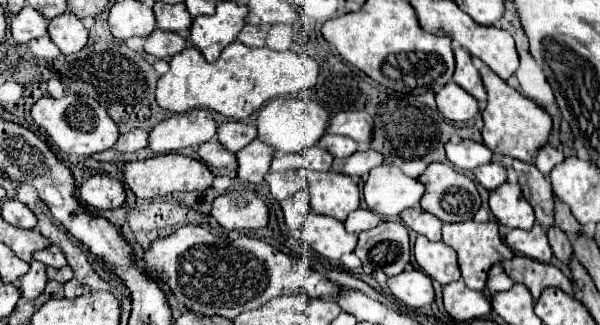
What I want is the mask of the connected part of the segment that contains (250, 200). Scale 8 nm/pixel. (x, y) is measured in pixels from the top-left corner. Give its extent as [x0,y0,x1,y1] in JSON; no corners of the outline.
[211,190,269,230]

